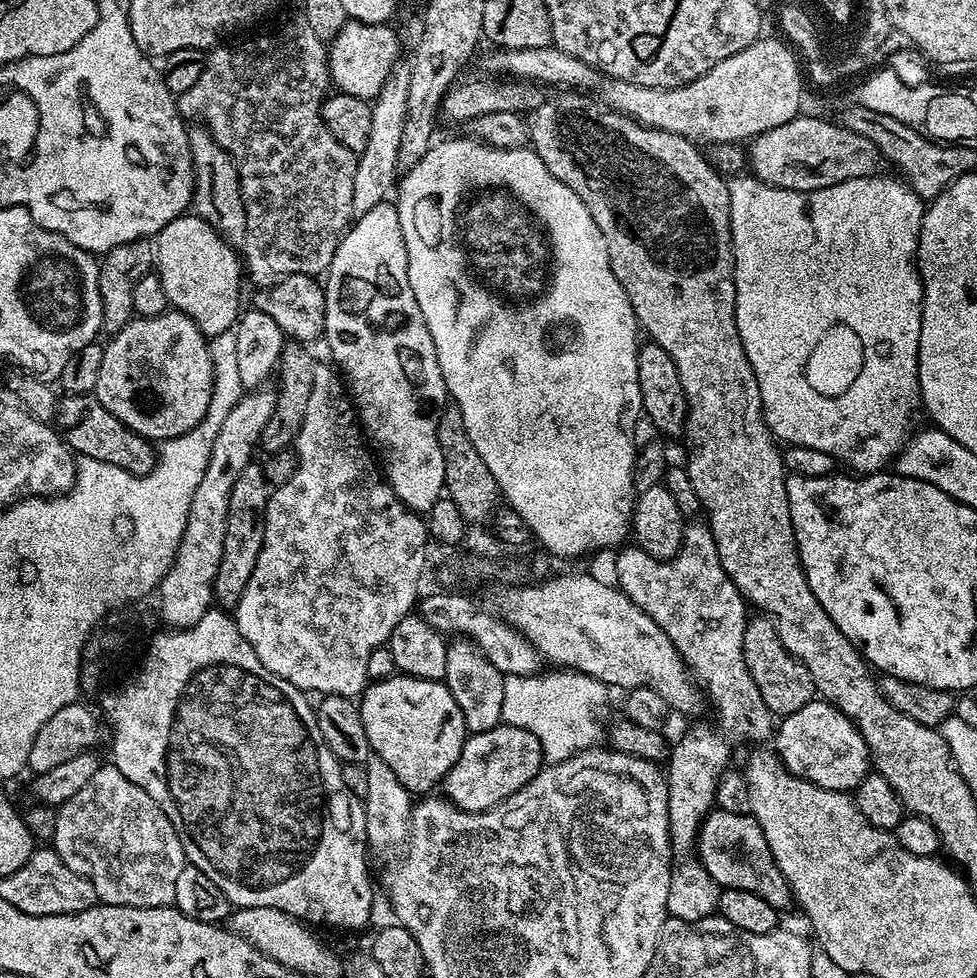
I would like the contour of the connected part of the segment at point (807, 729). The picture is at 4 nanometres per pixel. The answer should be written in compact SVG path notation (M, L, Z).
M813 698L802 710L783 717L775 725L774 755L792 776L809 780L831 792L848 792L869 775L870 757L862 734L835 706L823 698Z

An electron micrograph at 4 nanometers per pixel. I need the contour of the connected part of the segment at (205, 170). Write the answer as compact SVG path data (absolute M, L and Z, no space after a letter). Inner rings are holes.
M196 122L188 128L188 145L192 155L192 202L191 211L204 219L225 243L243 245L246 238L246 206L240 193L240 175L235 162L210 134L207 126Z

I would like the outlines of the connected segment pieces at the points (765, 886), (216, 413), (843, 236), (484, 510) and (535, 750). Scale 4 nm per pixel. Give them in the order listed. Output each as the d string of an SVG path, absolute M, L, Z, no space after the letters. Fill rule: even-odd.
M709 812L704 823L700 825L698 855L706 866L710 878L719 882L721 889L741 888L750 890L750 894L758 894L758 898L766 898L770 906L784 910L793 903L792 888L786 882L782 870L774 862L774 854L762 834L756 817L743 812Z
M229 330L211 337L208 340L208 353L212 363L212 397L210 406L198 422L186 434L175 436L172 440L163 441L158 448L158 463L151 472L149 478L164 492L168 488L168 480L172 480L172 472L180 472L180 480L188 480L194 486L202 482L202 474L208 466L210 450L214 446L214 438L218 438L218 430L222 430L222 422L226 422L226 414L234 410L234 406L245 395L246 390L242 386L242 378L238 378L238 346L236 345L236 332Z
M885 174L877 178L873 176L863 176L859 180L847 180L838 182L838 186L826 186L822 190L810 190L809 192L799 192L798 190L786 190L785 188L775 188L772 184L764 184L755 178L748 180L731 181L728 184L730 194L730 226L732 227L732 242L734 245L734 267L732 277L736 283L736 329L743 338L742 346L746 350L746 358L752 364L754 378L758 382L760 391L760 401L764 407L764 419L768 421L768 429L772 431L773 437L777 441L783 442L788 446L797 448L813 448L822 450L822 454L830 454L833 461L848 463L853 473L860 474L867 470L869 473L876 474L881 471L883 466L891 465L900 453L906 441L908 441L912 424L912 411L918 408L918 397L920 395L920 379L918 378L918 350L920 349L920 309L924 305L922 299L922 289L920 287L920 269L914 266L914 253L920 241L920 222L922 219L922 201L915 195L911 188L905 186L899 179L889 180Z
M454 402L440 413L438 446L442 450L446 495L454 502L454 506L458 506L458 510L462 510L465 521L487 521L498 507L496 479L490 470L486 470L482 454L474 450L474 442L470 442L470 434L466 434L466 422L462 422L462 410Z
M501 722L485 732L473 732L465 739L462 754L458 754L458 762L454 762L444 777L442 788L448 791L445 792L447 799L462 810L484 812L522 790L522 786L529 784L545 764L542 746L530 730Z

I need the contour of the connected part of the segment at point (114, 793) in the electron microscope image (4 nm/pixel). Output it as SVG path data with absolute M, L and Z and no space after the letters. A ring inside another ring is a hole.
M101 766L98 774L94 774L94 778L90 778L90 782L74 794L74 798L59 805L50 844L62 862L74 870L74 874L82 874L82 878L94 886L99 903L123 908L166 908L175 905L174 886L186 863L182 842L158 802L154 802L142 786L130 782L130 778L114 766Z

